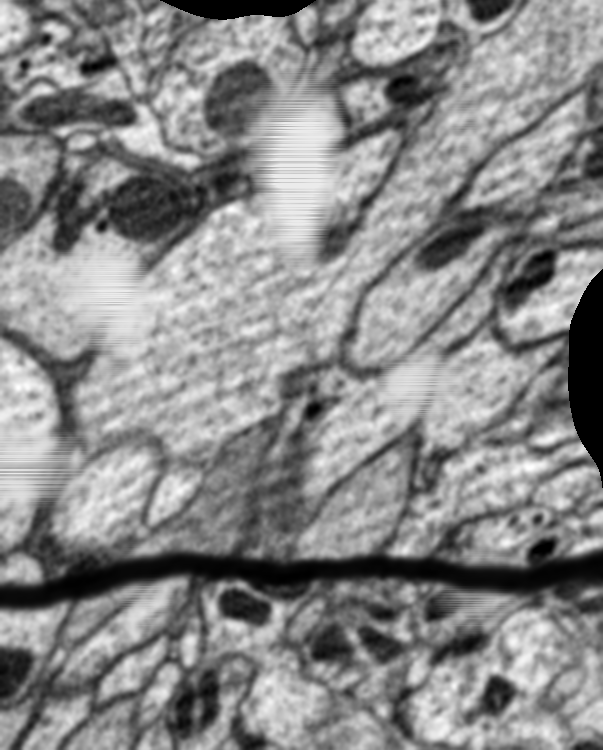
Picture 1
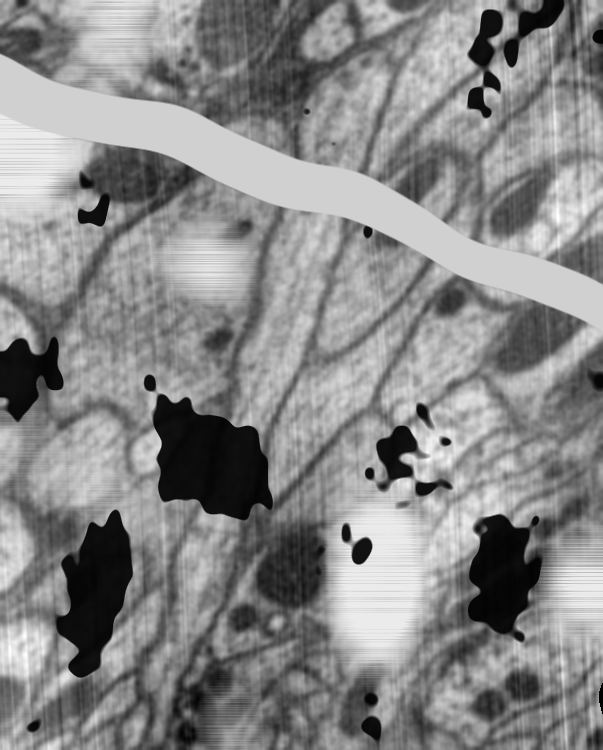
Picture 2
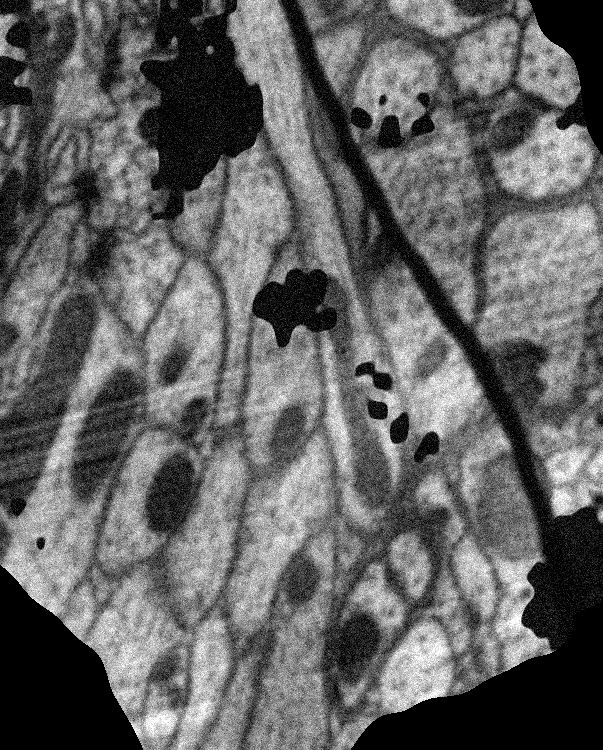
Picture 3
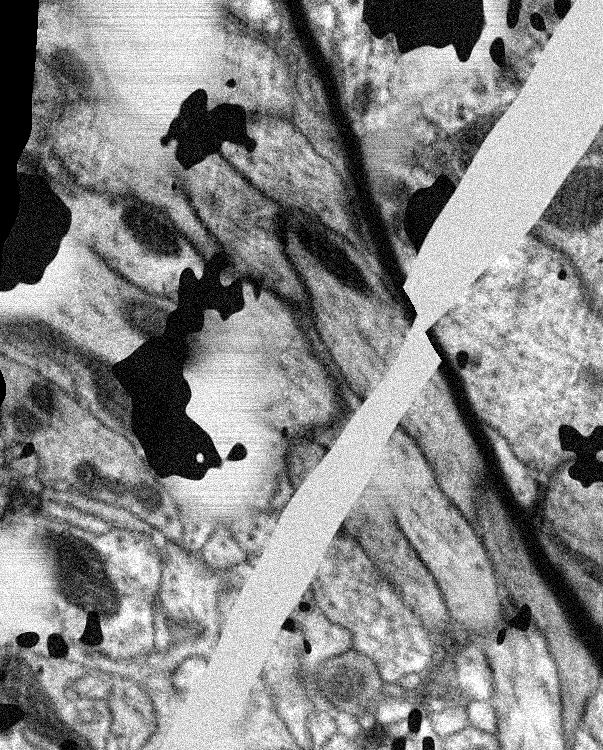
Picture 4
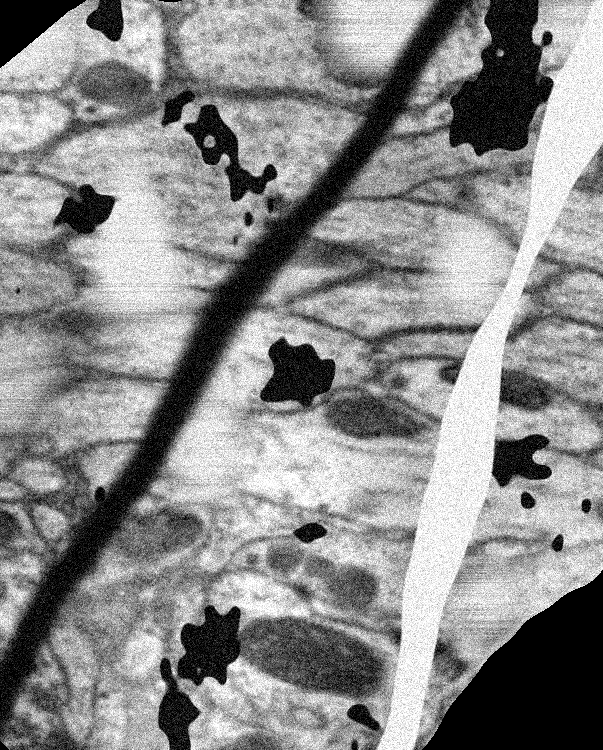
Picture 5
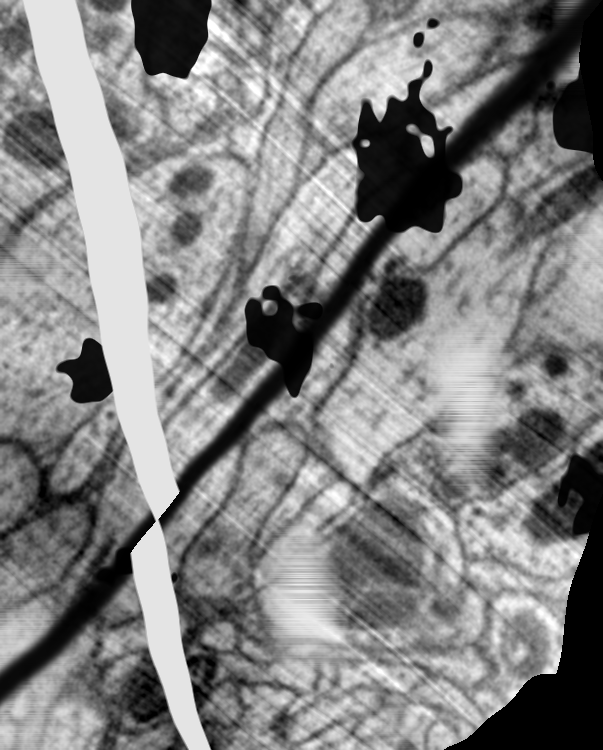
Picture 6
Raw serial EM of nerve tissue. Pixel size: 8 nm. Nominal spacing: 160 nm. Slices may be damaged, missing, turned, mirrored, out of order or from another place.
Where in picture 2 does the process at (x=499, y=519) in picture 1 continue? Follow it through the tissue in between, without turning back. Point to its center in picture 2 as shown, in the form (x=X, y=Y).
(x=530, y=454)

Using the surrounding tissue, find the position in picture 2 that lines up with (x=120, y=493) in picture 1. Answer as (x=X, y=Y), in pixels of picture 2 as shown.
(x=117, y=433)

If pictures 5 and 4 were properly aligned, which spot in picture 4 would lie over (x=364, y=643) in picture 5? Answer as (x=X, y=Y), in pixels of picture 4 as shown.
(x=42, y=516)

